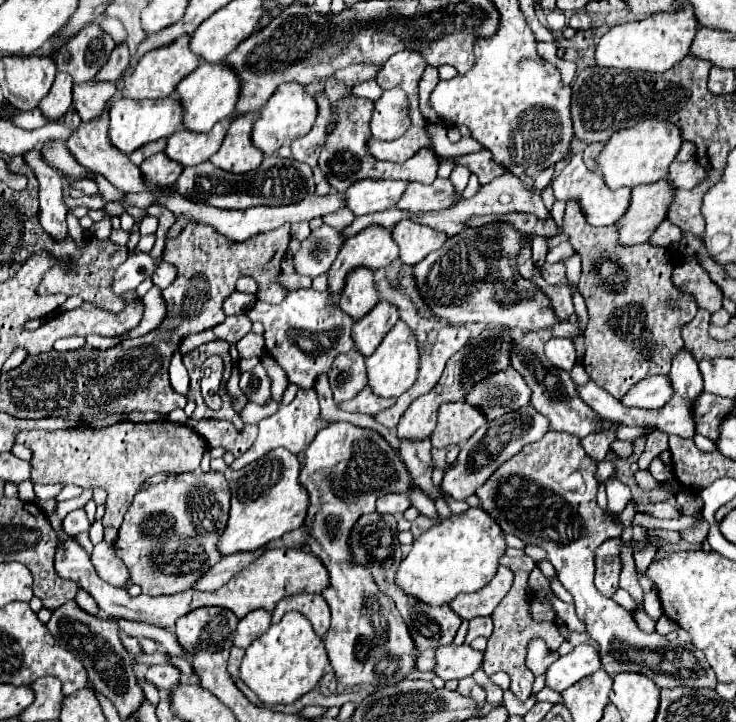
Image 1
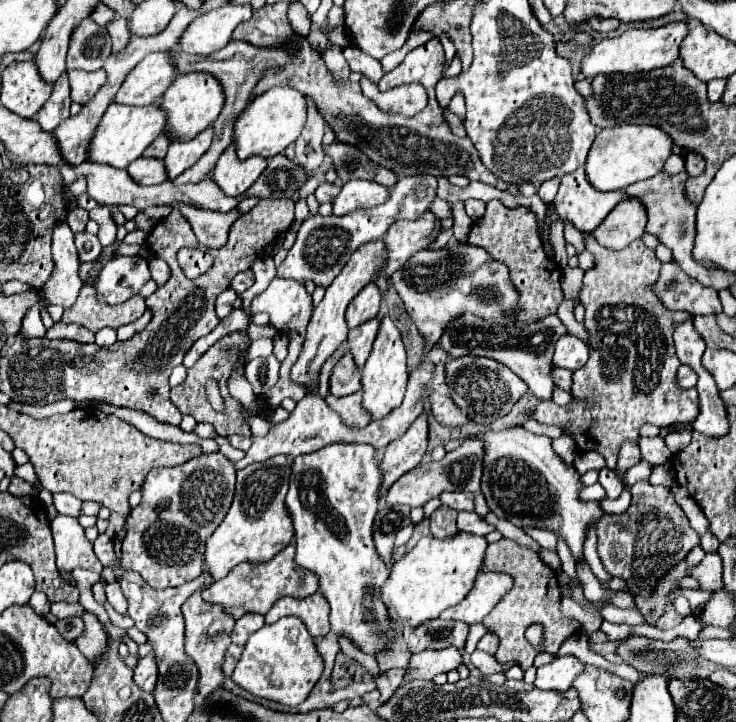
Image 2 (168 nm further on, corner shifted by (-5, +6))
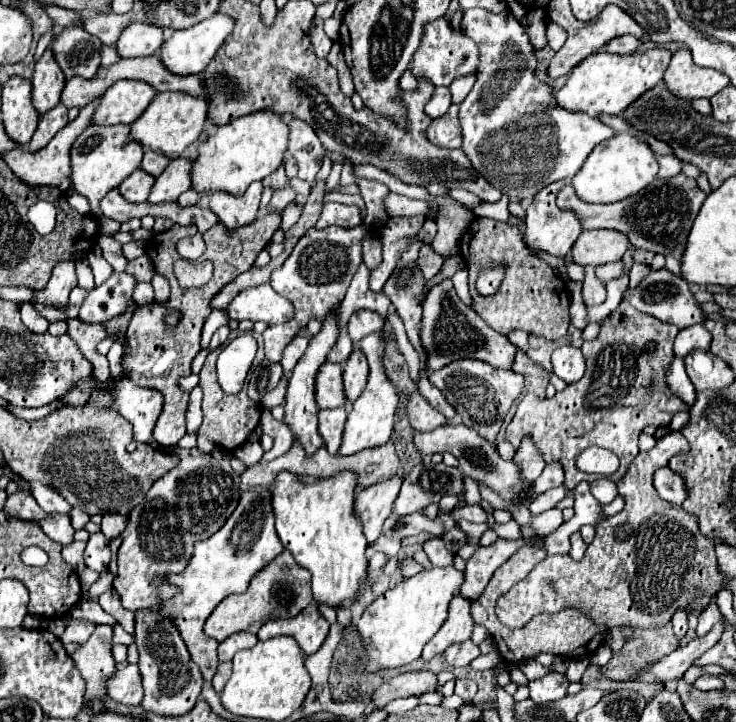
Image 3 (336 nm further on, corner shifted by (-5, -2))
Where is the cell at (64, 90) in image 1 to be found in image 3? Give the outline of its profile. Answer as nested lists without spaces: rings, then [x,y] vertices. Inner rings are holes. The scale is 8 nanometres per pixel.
[[[58,104],[54,110],[50,110],[46,116],[40,118],[38,128],[28,144],[28,150],[38,152],[40,148],[44,148],[56,136],[56,132],[62,130],[66,124],[68,124],[68,108]]]

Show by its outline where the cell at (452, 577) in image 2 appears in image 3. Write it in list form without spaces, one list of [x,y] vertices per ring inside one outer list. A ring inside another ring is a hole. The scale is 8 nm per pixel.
[[[454,566],[430,568],[402,580],[396,588],[376,598],[364,610],[362,618],[356,624],[356,630],[362,638],[362,648],[366,652],[366,664],[360,666],[360,670],[372,674],[378,670],[400,668],[414,662],[422,654],[426,642],[430,642],[430,638],[446,620],[448,604],[460,590],[462,582],[464,574],[458,572]]]

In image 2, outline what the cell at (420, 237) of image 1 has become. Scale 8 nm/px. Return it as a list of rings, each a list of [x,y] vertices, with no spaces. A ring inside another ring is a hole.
[[[426,212],[418,220],[394,222],[388,228],[388,234],[384,236],[388,248],[386,276],[400,270],[408,262],[410,254],[416,254],[418,250],[426,250],[440,232],[442,232],[442,224],[432,212]]]

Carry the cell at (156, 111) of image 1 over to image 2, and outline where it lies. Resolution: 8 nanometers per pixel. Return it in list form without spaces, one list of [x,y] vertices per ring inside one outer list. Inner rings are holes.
[[[118,102],[110,104],[106,114],[102,116],[94,140],[90,144],[90,162],[112,164],[116,168],[126,168],[130,162],[142,156],[142,152],[162,134],[162,126],[166,126],[166,114],[158,110],[156,104],[150,106],[118,106]]]

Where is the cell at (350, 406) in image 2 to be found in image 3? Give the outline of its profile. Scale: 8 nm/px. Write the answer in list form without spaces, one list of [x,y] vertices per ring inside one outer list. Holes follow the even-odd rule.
[[[338,406],[332,410],[320,410],[318,414],[318,434],[322,436],[324,446],[330,454],[336,454],[340,448],[346,416],[348,416],[346,406]]]

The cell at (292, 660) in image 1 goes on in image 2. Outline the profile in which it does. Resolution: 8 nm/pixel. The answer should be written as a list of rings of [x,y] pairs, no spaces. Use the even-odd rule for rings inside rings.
[[[286,616],[274,624],[262,626],[248,638],[232,680],[260,698],[276,700],[288,706],[298,706],[304,702],[324,670],[324,662],[316,650],[314,638],[310,638],[310,632],[306,632],[304,626],[306,624],[294,616]]]

